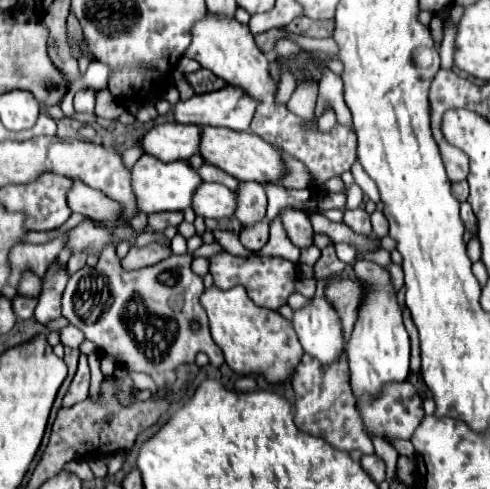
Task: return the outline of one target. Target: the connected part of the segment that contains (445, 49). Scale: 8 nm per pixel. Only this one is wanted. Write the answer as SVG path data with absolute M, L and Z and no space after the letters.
M448 25L444 31L444 41L440 45L440 57L442 57L442 67L444 69L452 69L452 51L454 51L454 35L456 35L456 27Z

